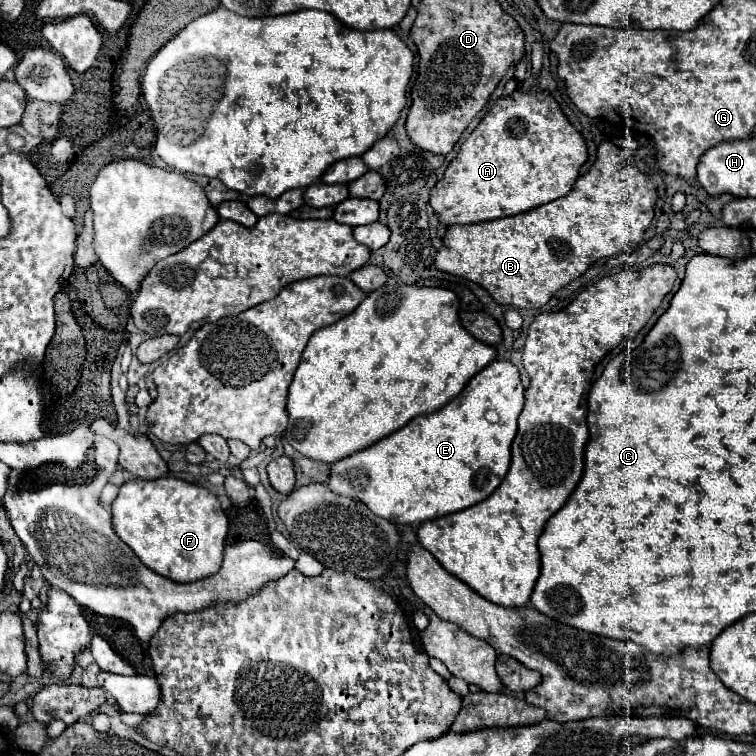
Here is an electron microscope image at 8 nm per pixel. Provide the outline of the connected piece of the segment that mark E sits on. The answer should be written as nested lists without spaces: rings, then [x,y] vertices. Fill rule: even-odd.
[[[494,360],[466,384],[460,396],[452,398],[452,402],[444,404],[440,410],[418,416],[376,444],[334,462],[326,484],[334,494],[360,500],[376,516],[396,524],[414,524],[466,510],[488,498],[504,480],[510,468],[510,446],[516,436],[516,420],[522,406],[524,388],[518,368],[508,360]]]

